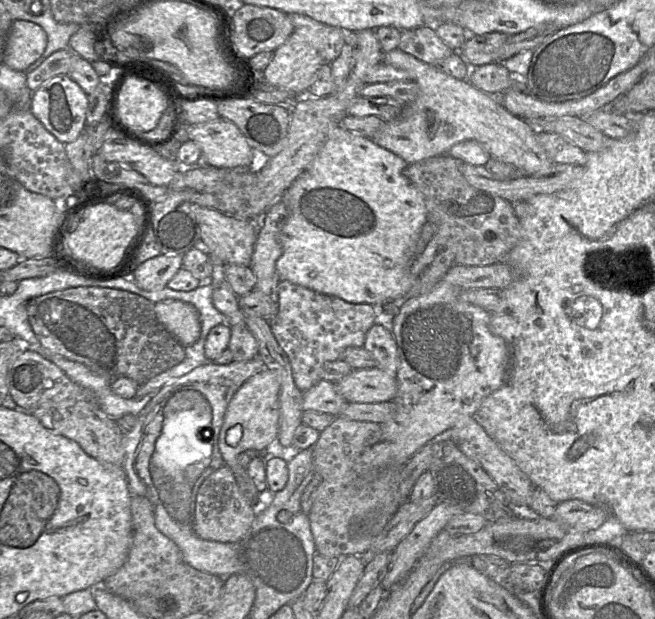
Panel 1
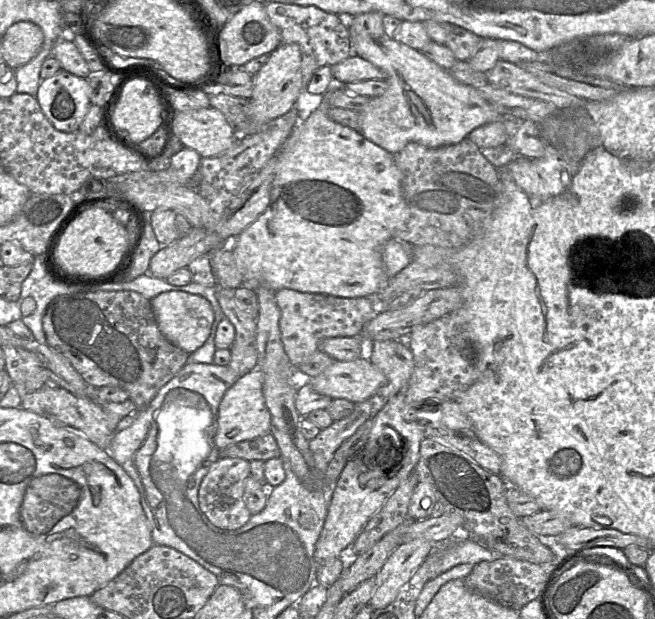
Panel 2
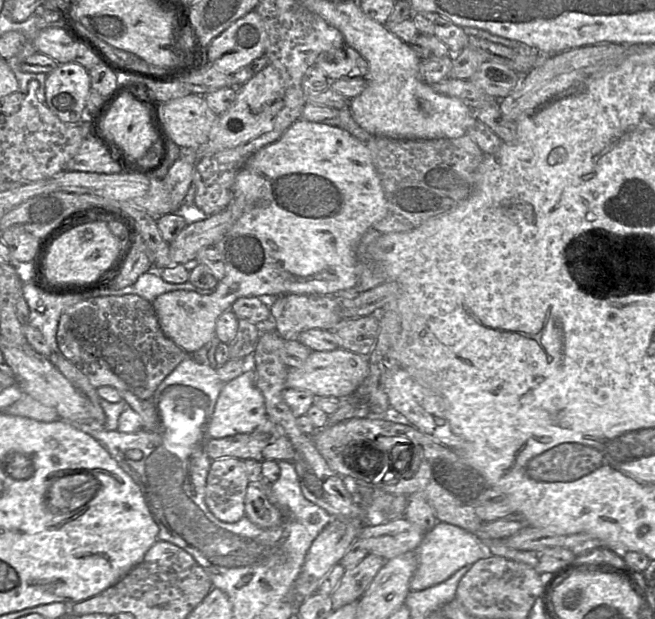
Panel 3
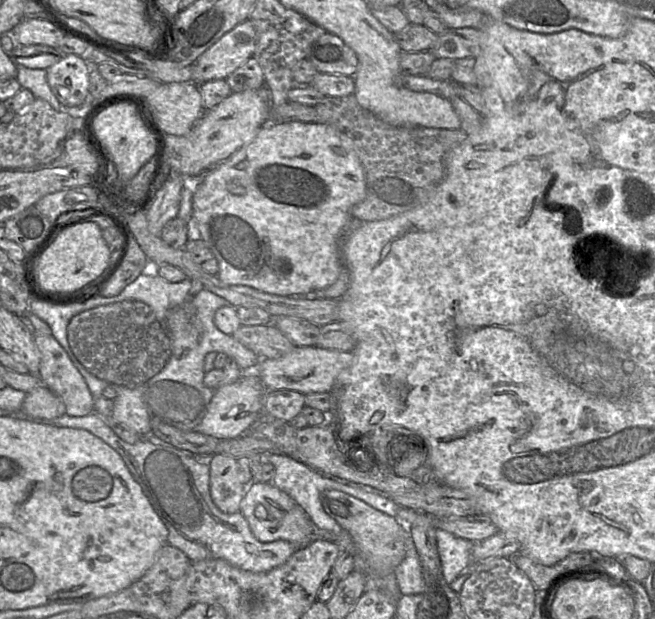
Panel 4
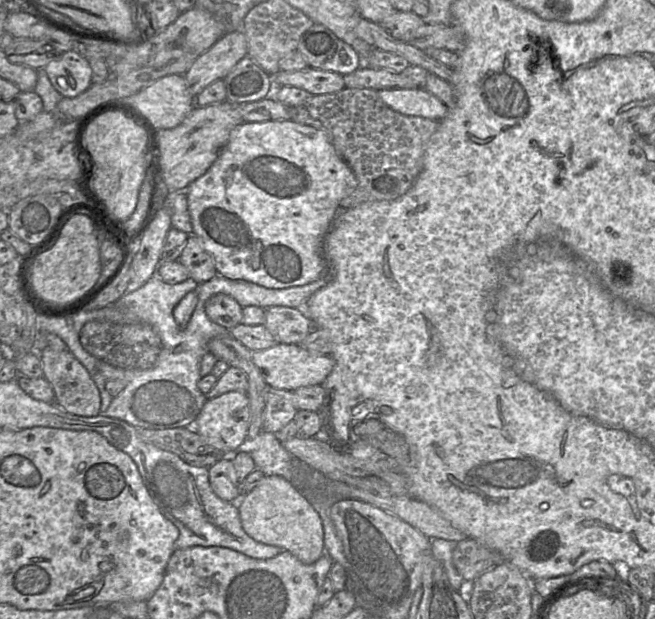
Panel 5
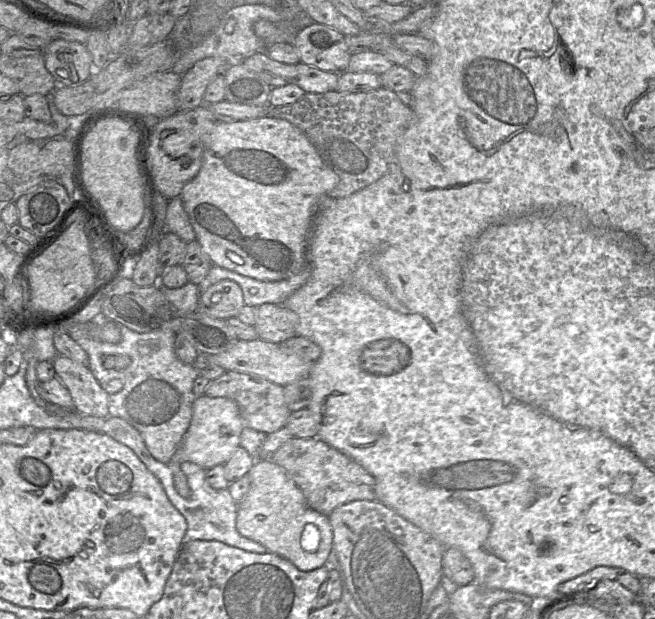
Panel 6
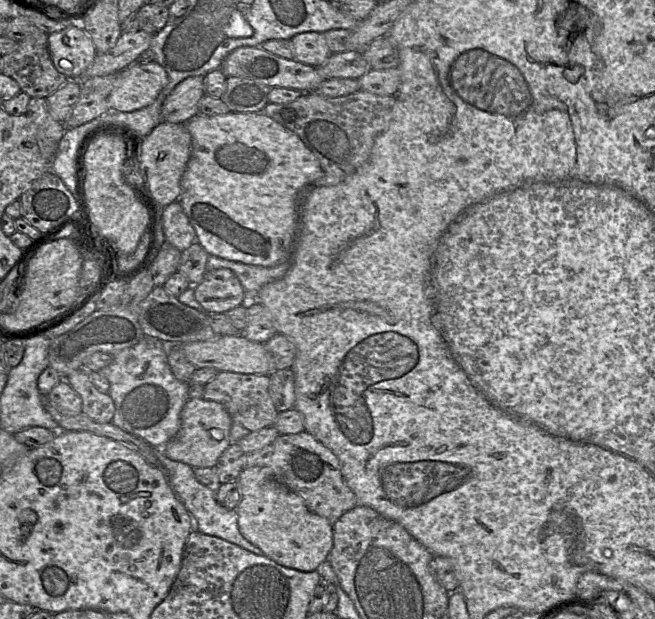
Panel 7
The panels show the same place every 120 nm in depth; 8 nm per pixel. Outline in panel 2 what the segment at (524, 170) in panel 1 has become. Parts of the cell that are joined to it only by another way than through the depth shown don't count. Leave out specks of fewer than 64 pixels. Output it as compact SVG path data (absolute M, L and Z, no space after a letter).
M352 36L349 56L356 55L387 75L388 89L381 96L371 98L359 115L360 133L390 154L400 152L411 142L431 148L456 144L480 126L499 120L504 122L510 138L523 122L502 117L481 96L477 88L457 81L421 51L393 38Z

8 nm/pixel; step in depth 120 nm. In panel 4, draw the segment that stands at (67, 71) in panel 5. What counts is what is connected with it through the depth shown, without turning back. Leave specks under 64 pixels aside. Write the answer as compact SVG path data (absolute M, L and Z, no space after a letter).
M75 54L47 68L48 84L65 109L87 107L90 103L89 65Z

